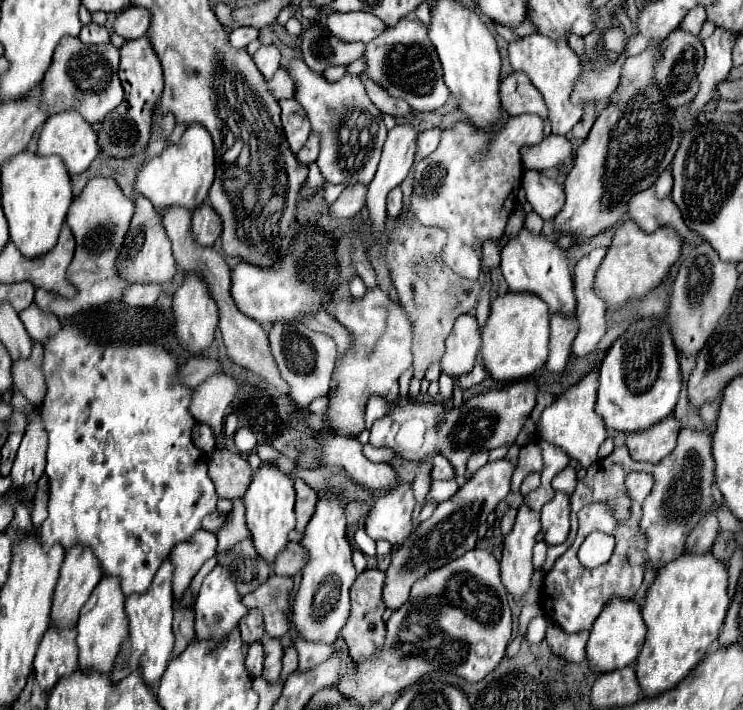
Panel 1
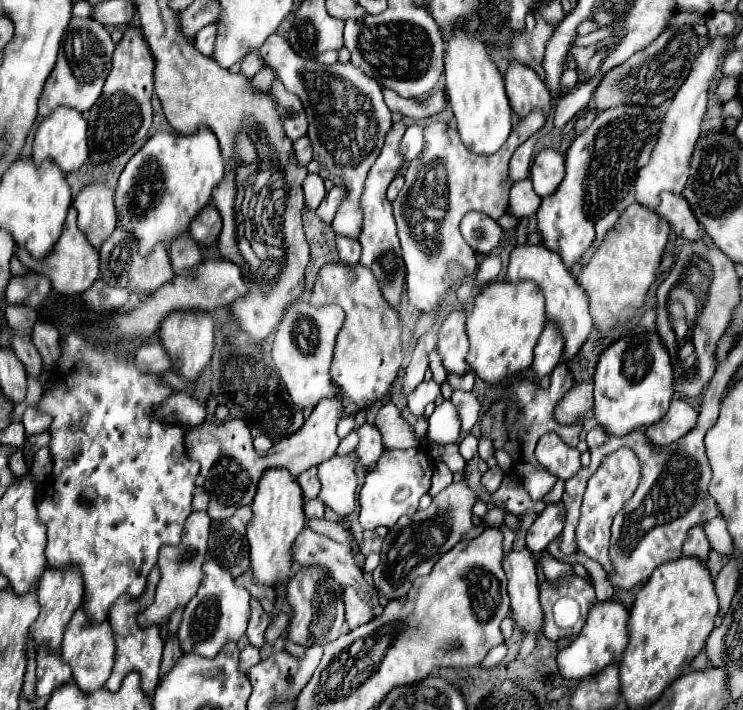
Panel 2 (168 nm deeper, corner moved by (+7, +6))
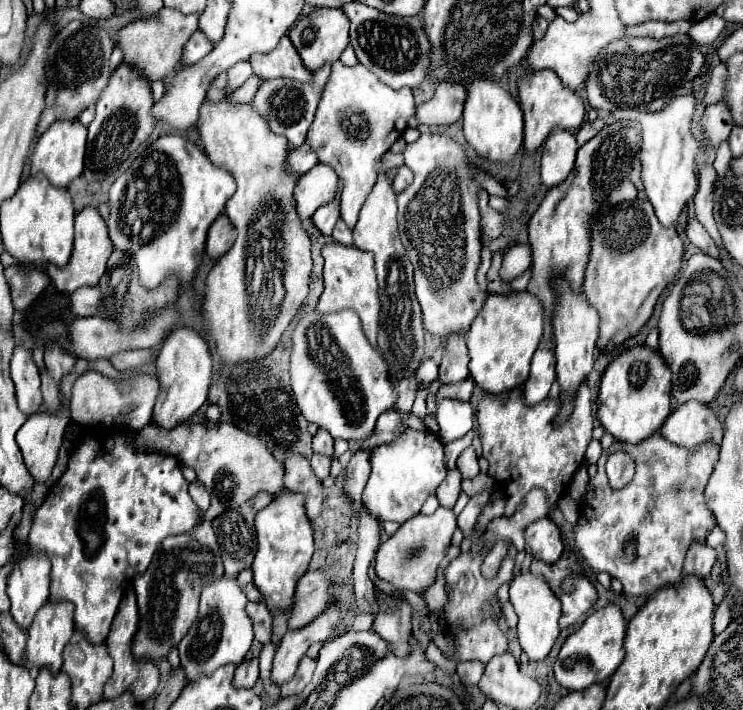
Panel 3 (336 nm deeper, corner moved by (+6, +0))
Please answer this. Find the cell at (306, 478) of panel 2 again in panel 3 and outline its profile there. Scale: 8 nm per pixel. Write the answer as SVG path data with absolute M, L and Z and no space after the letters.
M314 454L310 458L310 466L314 470L314 474L320 478L320 480L326 480L328 474L330 474L330 458L326 456L320 456L320 454Z

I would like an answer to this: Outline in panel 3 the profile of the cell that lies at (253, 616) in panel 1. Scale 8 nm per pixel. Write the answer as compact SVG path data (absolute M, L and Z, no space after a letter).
M248 602L246 612L254 622L254 638L260 644L268 644L272 634L272 614L268 606L264 602Z

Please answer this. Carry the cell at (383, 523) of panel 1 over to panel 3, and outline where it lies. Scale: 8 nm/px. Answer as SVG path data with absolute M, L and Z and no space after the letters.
M408 430L392 444L382 444L372 450L372 472L362 492L362 504L378 522L398 522L420 514L422 504L436 492L440 482L446 478L444 446L432 432Z

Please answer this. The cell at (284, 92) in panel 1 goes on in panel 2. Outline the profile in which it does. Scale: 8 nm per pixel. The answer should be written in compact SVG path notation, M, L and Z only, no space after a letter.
M261 68L261 70L249 80L249 84L251 84L253 88L257 88L259 92L269 92L273 80L275 80L273 72L269 72L269 68Z

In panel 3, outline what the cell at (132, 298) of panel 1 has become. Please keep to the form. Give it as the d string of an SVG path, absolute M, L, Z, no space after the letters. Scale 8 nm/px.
M80 288L70 296L72 310L78 316L94 316L100 306L100 290L98 288Z

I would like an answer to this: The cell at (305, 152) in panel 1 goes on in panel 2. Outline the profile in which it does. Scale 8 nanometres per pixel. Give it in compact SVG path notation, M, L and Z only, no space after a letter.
M303 136L303 138L299 138L299 140L295 142L295 158L297 158L297 162L303 164L303 166L307 166L307 164L311 162L313 150L311 150L311 142L309 142L307 136Z

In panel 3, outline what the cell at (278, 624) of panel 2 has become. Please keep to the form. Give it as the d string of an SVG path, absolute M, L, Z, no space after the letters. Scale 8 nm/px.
M306 572L296 586L294 604L288 614L288 628L296 630L306 626L310 618L326 610L332 600L330 580L322 572Z

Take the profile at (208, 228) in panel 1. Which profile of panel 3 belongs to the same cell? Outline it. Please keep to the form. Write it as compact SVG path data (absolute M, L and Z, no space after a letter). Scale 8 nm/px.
M222 212L214 224L208 230L208 238L206 238L206 254L212 260L218 260L222 254L226 254L236 238L236 228L232 226L232 222L226 218L226 214Z

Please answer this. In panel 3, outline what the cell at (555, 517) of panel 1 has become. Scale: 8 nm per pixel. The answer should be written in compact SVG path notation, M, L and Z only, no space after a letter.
M550 518L536 520L526 528L526 544L530 546L532 554L538 554L540 560L548 564L556 562L564 550L560 540L560 528Z

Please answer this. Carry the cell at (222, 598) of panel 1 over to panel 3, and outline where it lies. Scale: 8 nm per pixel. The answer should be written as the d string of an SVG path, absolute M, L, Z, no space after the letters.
M218 578L212 584L204 586L202 596L200 596L200 610L190 626L188 634L182 638L178 644L180 652L180 662L184 666L186 678L196 680L198 674L214 672L224 664L240 664L250 650L250 644L254 640L252 632L252 622L250 616L246 614L246 596L238 588L236 580L232 578Z

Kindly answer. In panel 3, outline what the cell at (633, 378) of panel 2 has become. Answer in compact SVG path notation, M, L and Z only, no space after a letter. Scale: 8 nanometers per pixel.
M634 346L620 356L616 356L600 382L598 394L598 410L596 416L606 432L610 432L616 440L636 444L656 432L668 414L670 406L670 390L672 390L672 372L662 354L648 346Z

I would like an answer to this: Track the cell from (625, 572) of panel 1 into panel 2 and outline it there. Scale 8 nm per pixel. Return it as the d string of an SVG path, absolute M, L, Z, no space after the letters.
M623 446L615 452L611 452L609 456L605 456L605 460L601 462L601 466L597 468L597 472L593 474L593 478L587 484L581 520L577 526L577 544L579 544L581 554L587 554L603 564L607 578L613 576L613 566L609 566L609 528L611 528L613 516L625 506L629 496L633 496L633 492L639 484L639 476L641 476L641 466L639 466L635 452L627 446Z

